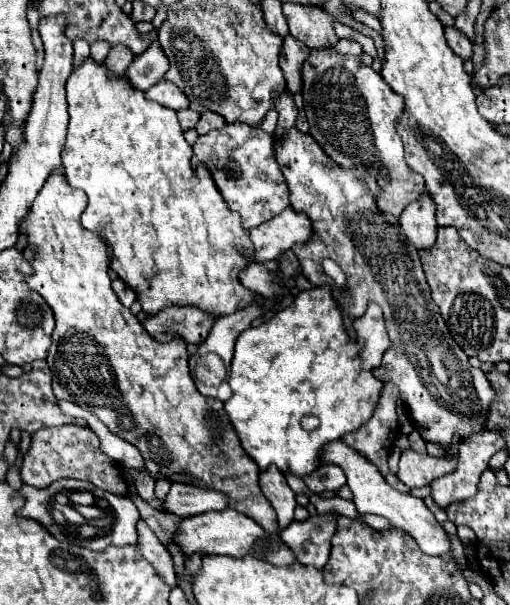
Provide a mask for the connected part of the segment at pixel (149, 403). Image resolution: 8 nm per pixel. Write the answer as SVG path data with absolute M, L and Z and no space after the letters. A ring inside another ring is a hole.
M56 169L50 173L30 211L20 221L20 235L26 239L26 247L34 253L30 261L34 275L28 275L26 281L44 297L56 317L56 329L52 335L54 343L48 349L46 359L54 375L52 389L56 399L72 401L96 413L114 435L136 445L154 479L170 479L174 483L192 483L222 491L230 497L232 509L252 517L268 533L278 533L276 513L258 483L260 469L240 447L240 439L224 413L224 403L198 393L188 369L184 339L174 337L170 343L158 343L150 333L146 333L140 319L120 303L110 285L110 263L104 241L80 225L84 209L84 191L72 189L64 179L62 169Z

